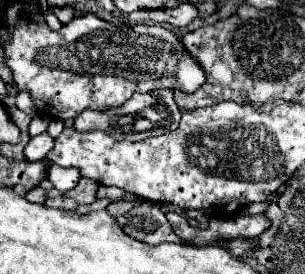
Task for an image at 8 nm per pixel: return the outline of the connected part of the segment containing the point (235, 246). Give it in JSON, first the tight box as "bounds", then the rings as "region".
{"bounds":[226,240,254,256],"region":[[[232,240],[226,244],[226,248],[234,254],[234,256],[242,256],[246,250],[254,248],[254,240]]]}

